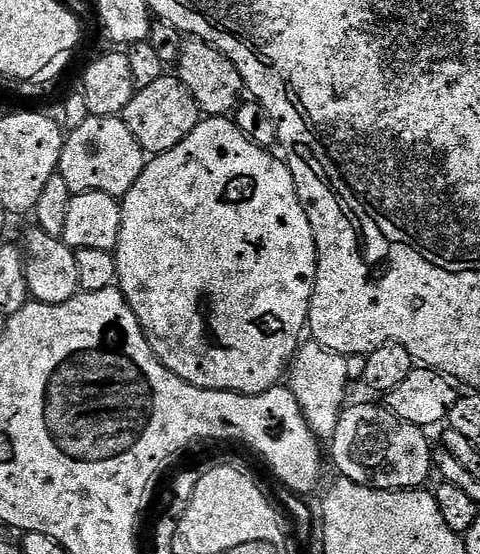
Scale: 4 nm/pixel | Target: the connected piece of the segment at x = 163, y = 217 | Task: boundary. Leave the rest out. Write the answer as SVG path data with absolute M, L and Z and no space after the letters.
M205 116L174 147L165 153L157 153L145 164L142 175L138 175L138 183L130 187L130 191L122 199L120 207L122 227L120 238L114 250L118 263L116 276L118 288L130 303L134 315L138 315L141 327L148 336L154 355L174 375L178 375L186 383L203 389L221 389L227 393L264 393L273 388L276 381L287 374L296 350L302 344L306 333L308 312L312 306L312 292L316 286L316 240L310 227L310 219L300 202L300 196L294 183L294 175L287 164L276 157L271 157L260 145L255 145L238 126L228 117Z

